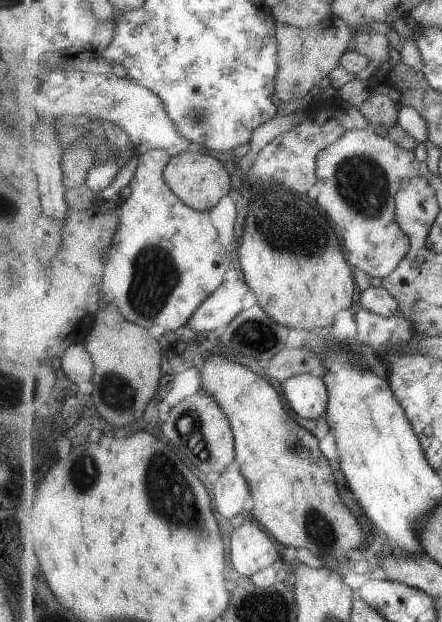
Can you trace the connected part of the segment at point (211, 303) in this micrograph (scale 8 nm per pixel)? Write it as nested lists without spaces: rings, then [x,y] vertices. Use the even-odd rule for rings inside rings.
[[[240,279],[225,281],[199,306],[188,325],[197,332],[220,333],[231,320],[235,320],[235,316],[239,316],[239,312],[243,312],[243,298],[247,292],[252,289],[245,279],[243,282]]]

